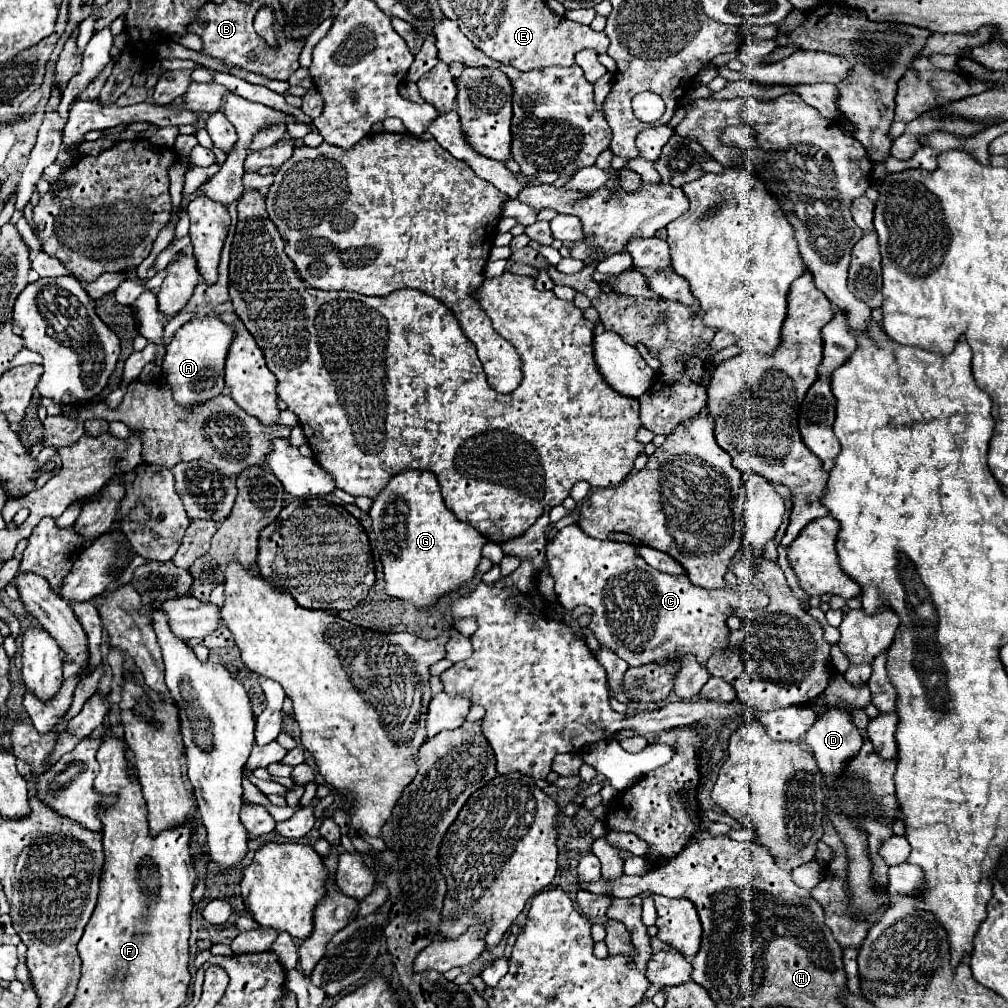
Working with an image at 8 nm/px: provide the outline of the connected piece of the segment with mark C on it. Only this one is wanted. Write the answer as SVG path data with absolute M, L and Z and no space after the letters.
M567 525L557 533L557 537L547 545L547 563L549 573L555 579L555 595L559 603L567 611L573 611L577 605L591 607L593 617L587 629L593 631L601 647L617 653L629 663L629 667L663 663L669 661L669 657L679 659L685 655L693 655L701 665L705 665L715 651L725 651L727 647L729 627L725 621L739 607L739 593L733 589L693 587L685 575L667 575L647 565L637 557L635 545L593 539L585 535L579 525Z

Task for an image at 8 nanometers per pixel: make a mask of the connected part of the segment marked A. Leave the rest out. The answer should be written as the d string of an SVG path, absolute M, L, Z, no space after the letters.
M207 315L193 317L175 333L171 343L167 345L163 373L169 385L173 387L173 397L177 403L189 405L189 403L209 401L223 391L225 357L229 353L233 337L235 337L235 329L231 325L225 325L221 317L207 317Z

